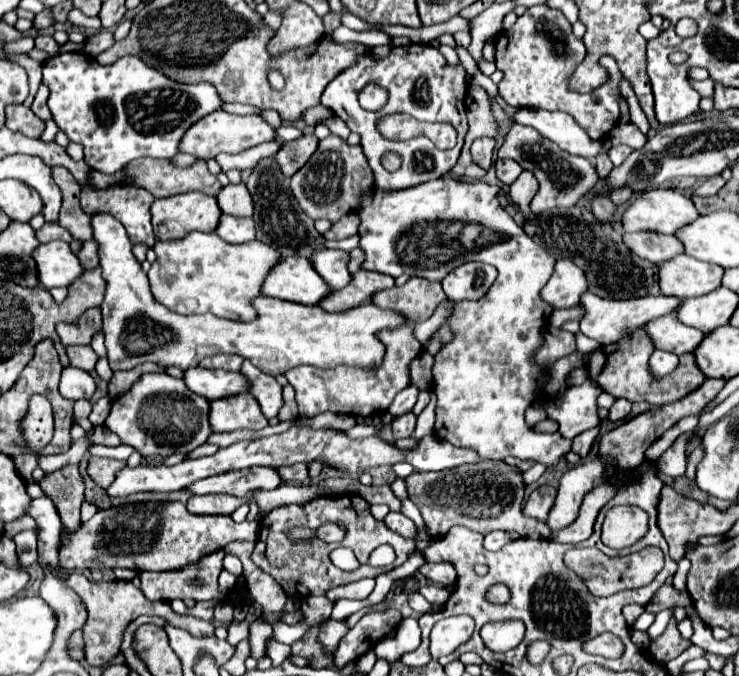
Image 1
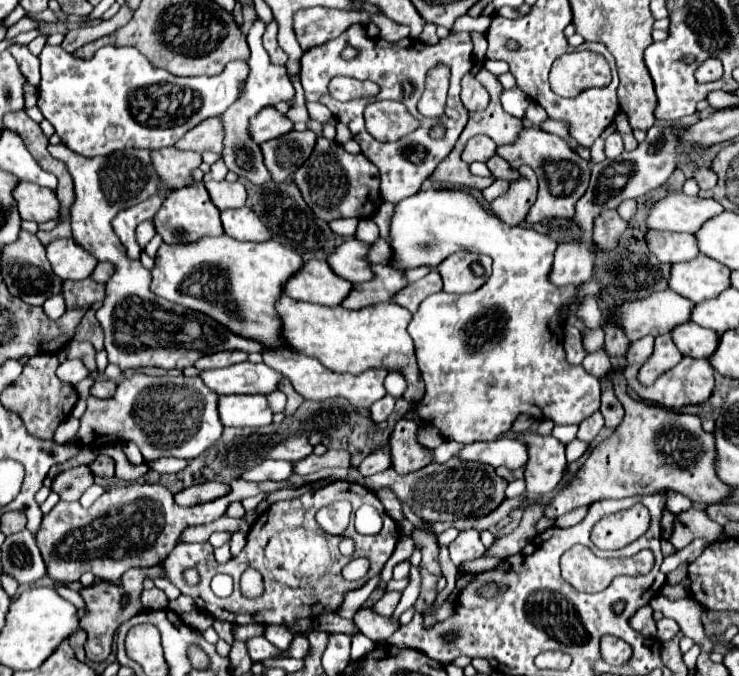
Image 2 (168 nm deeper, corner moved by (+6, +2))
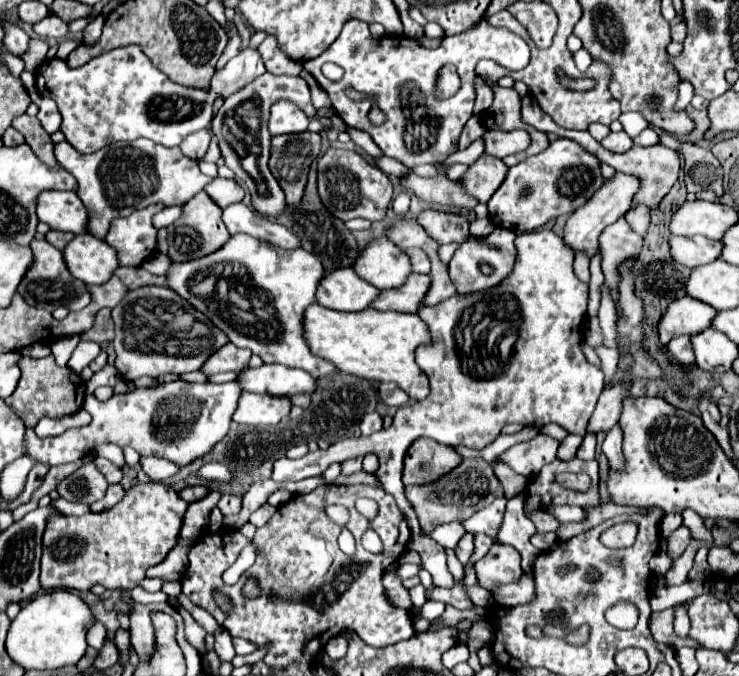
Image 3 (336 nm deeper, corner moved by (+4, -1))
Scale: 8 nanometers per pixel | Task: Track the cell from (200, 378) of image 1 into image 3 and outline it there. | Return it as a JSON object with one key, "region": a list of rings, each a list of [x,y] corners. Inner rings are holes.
{"region":[[[261,366],[239,374],[239,382],[245,392],[271,394],[271,396],[295,396],[315,392],[315,378],[299,368],[287,366]]]}

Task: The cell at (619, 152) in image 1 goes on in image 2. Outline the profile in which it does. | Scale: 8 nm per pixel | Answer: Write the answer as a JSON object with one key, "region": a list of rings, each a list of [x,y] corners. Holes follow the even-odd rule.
{"region":[[[611,133],[611,135],[605,139],[605,155],[607,155],[607,159],[617,159],[621,153],[623,153],[621,135]]]}

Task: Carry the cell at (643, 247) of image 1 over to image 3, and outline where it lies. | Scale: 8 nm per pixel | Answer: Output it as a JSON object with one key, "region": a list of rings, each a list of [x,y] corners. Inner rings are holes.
{"region":[[[671,236],[669,244],[671,244],[671,256],[691,270],[721,258],[723,250],[721,240],[711,240],[705,236],[689,236],[689,238]]]}

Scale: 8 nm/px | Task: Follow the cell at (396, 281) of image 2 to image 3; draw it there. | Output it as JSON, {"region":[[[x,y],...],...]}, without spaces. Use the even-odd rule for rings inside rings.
{"region":[[[413,274],[409,280],[393,290],[383,290],[381,296],[371,304],[377,310],[395,310],[417,314],[423,306],[423,298],[431,286],[431,278],[425,274]]]}

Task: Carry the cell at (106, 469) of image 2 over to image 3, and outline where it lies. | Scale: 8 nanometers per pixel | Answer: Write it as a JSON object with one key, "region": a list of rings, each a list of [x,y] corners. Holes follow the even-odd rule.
{"region":[[[95,458],[93,462],[95,462],[95,466],[103,472],[103,476],[107,478],[109,484],[119,484],[119,482],[121,482],[121,478],[123,478],[123,470],[121,470],[121,468],[117,468],[115,464],[111,464],[111,462],[105,460],[105,458]]]}

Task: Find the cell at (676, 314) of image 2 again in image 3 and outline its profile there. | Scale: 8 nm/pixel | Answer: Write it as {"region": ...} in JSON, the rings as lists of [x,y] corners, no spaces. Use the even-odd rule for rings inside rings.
{"region":[[[691,296],[673,300],[657,326],[661,344],[667,344],[671,338],[681,336],[681,334],[695,336],[707,330],[711,326],[711,320],[715,318],[715,312],[717,312],[715,308]]]}

